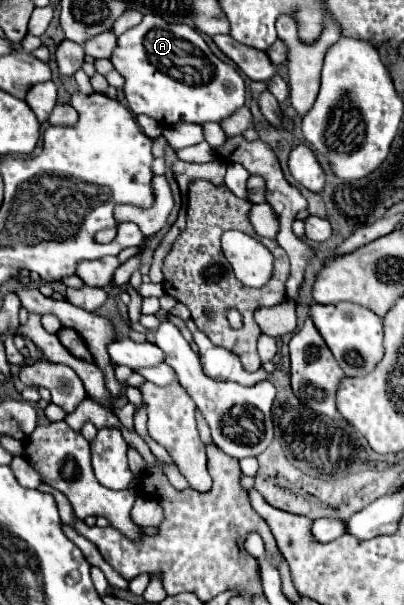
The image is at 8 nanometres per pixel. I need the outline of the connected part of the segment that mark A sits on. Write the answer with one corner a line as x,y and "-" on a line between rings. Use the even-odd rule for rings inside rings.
144,16
144,20
118,36
118,46
112,54
114,68
124,76
126,86
124,94
128,100
128,106
134,114
146,114
154,118
160,126
168,128
178,122
194,122
194,124
206,124
216,122
222,124
228,116
232,116
238,108
246,104
246,86
244,78
238,74
238,70
220,58
212,54
200,32
186,24
168,24
160,16
-
164,68
176,68
176,80
164,72

